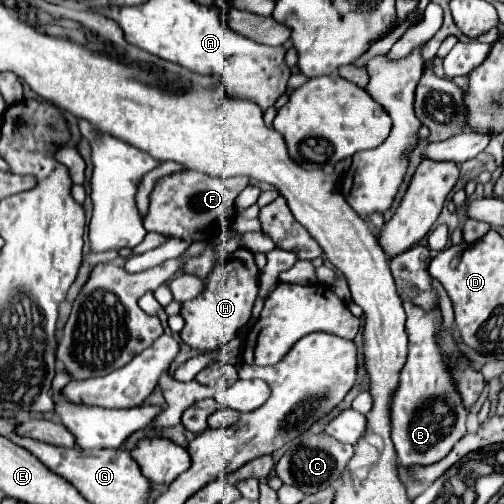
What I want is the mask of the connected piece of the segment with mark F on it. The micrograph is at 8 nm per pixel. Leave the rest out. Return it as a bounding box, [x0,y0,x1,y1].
[145,170,249,242]

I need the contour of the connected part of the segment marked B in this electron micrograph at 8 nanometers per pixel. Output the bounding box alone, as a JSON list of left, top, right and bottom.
[391,302,467,468]

